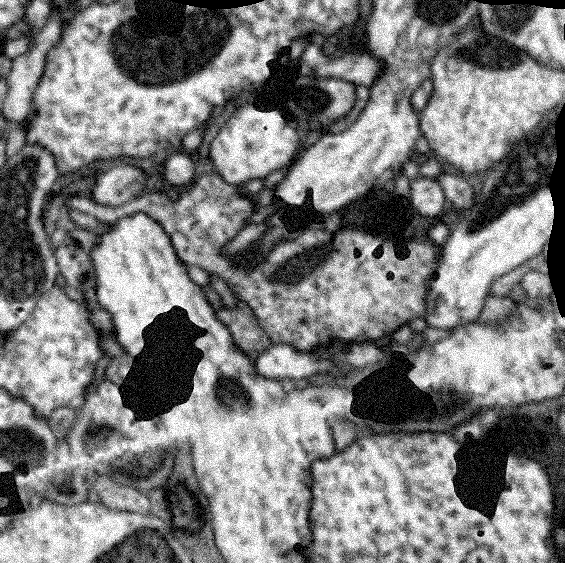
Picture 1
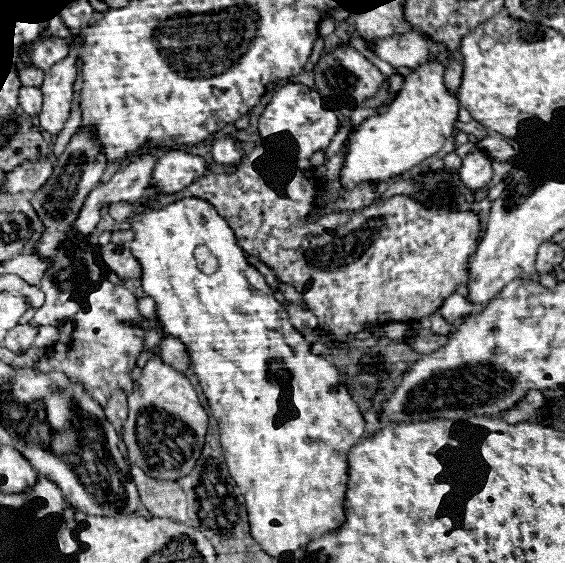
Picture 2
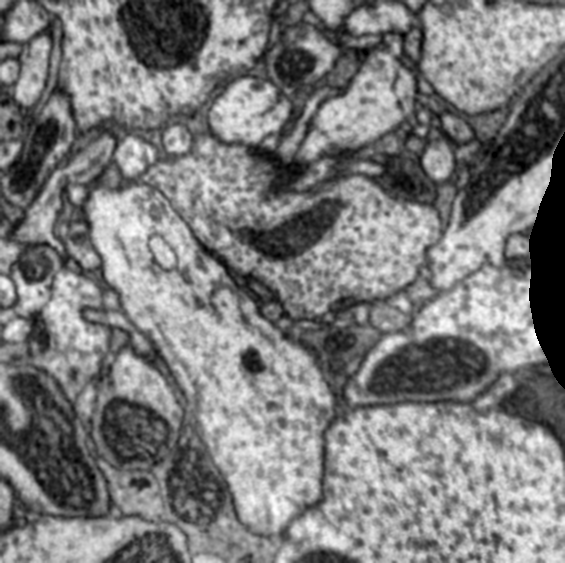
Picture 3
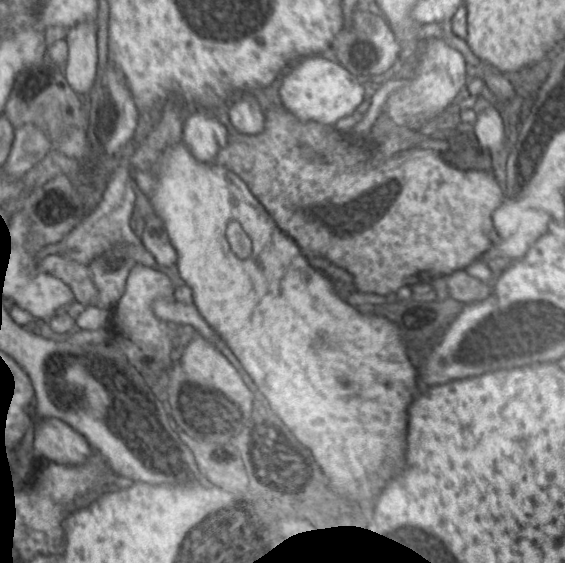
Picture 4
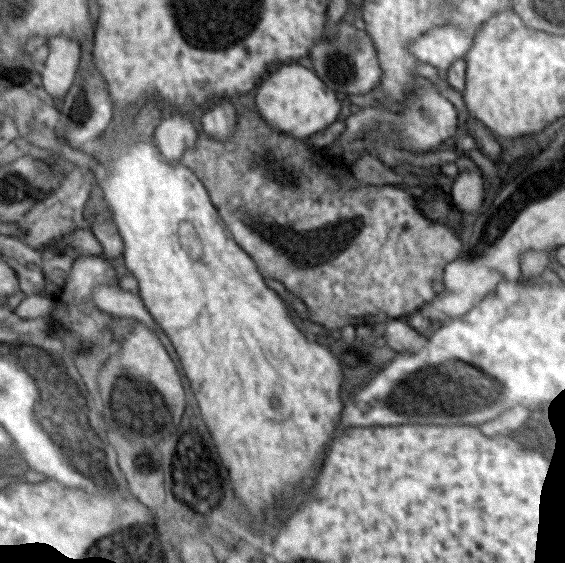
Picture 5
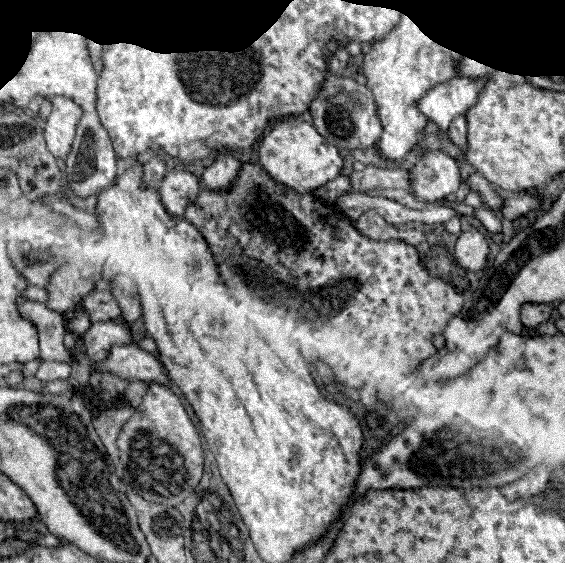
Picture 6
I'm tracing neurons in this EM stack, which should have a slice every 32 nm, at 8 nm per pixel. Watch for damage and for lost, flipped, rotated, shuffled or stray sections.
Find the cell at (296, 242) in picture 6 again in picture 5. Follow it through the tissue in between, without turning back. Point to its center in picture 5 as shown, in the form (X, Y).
(356, 255)

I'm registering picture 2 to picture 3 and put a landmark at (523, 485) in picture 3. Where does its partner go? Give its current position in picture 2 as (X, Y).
(558, 485)

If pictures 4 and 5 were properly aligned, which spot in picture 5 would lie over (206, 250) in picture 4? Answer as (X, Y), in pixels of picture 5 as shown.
(155, 245)

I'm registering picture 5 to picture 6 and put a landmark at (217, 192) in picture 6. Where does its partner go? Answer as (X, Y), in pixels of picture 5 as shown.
(215, 135)

